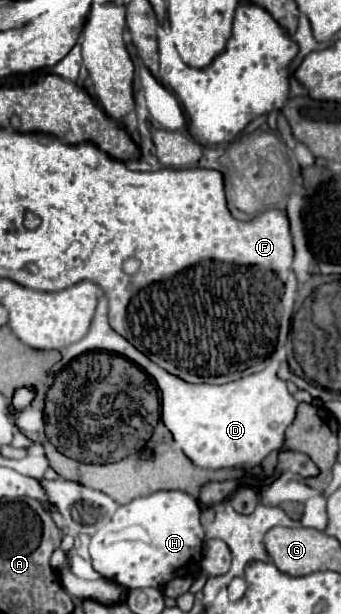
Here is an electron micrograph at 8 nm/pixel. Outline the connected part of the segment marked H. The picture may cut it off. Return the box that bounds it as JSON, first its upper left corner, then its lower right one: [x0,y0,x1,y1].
[90,491,204,589]

